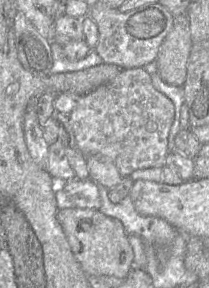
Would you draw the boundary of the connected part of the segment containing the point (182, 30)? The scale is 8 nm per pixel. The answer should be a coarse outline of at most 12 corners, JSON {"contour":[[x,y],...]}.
{"contour":[[175,17],[156,57],[164,82],[183,86],[192,46],[187,17]]}

